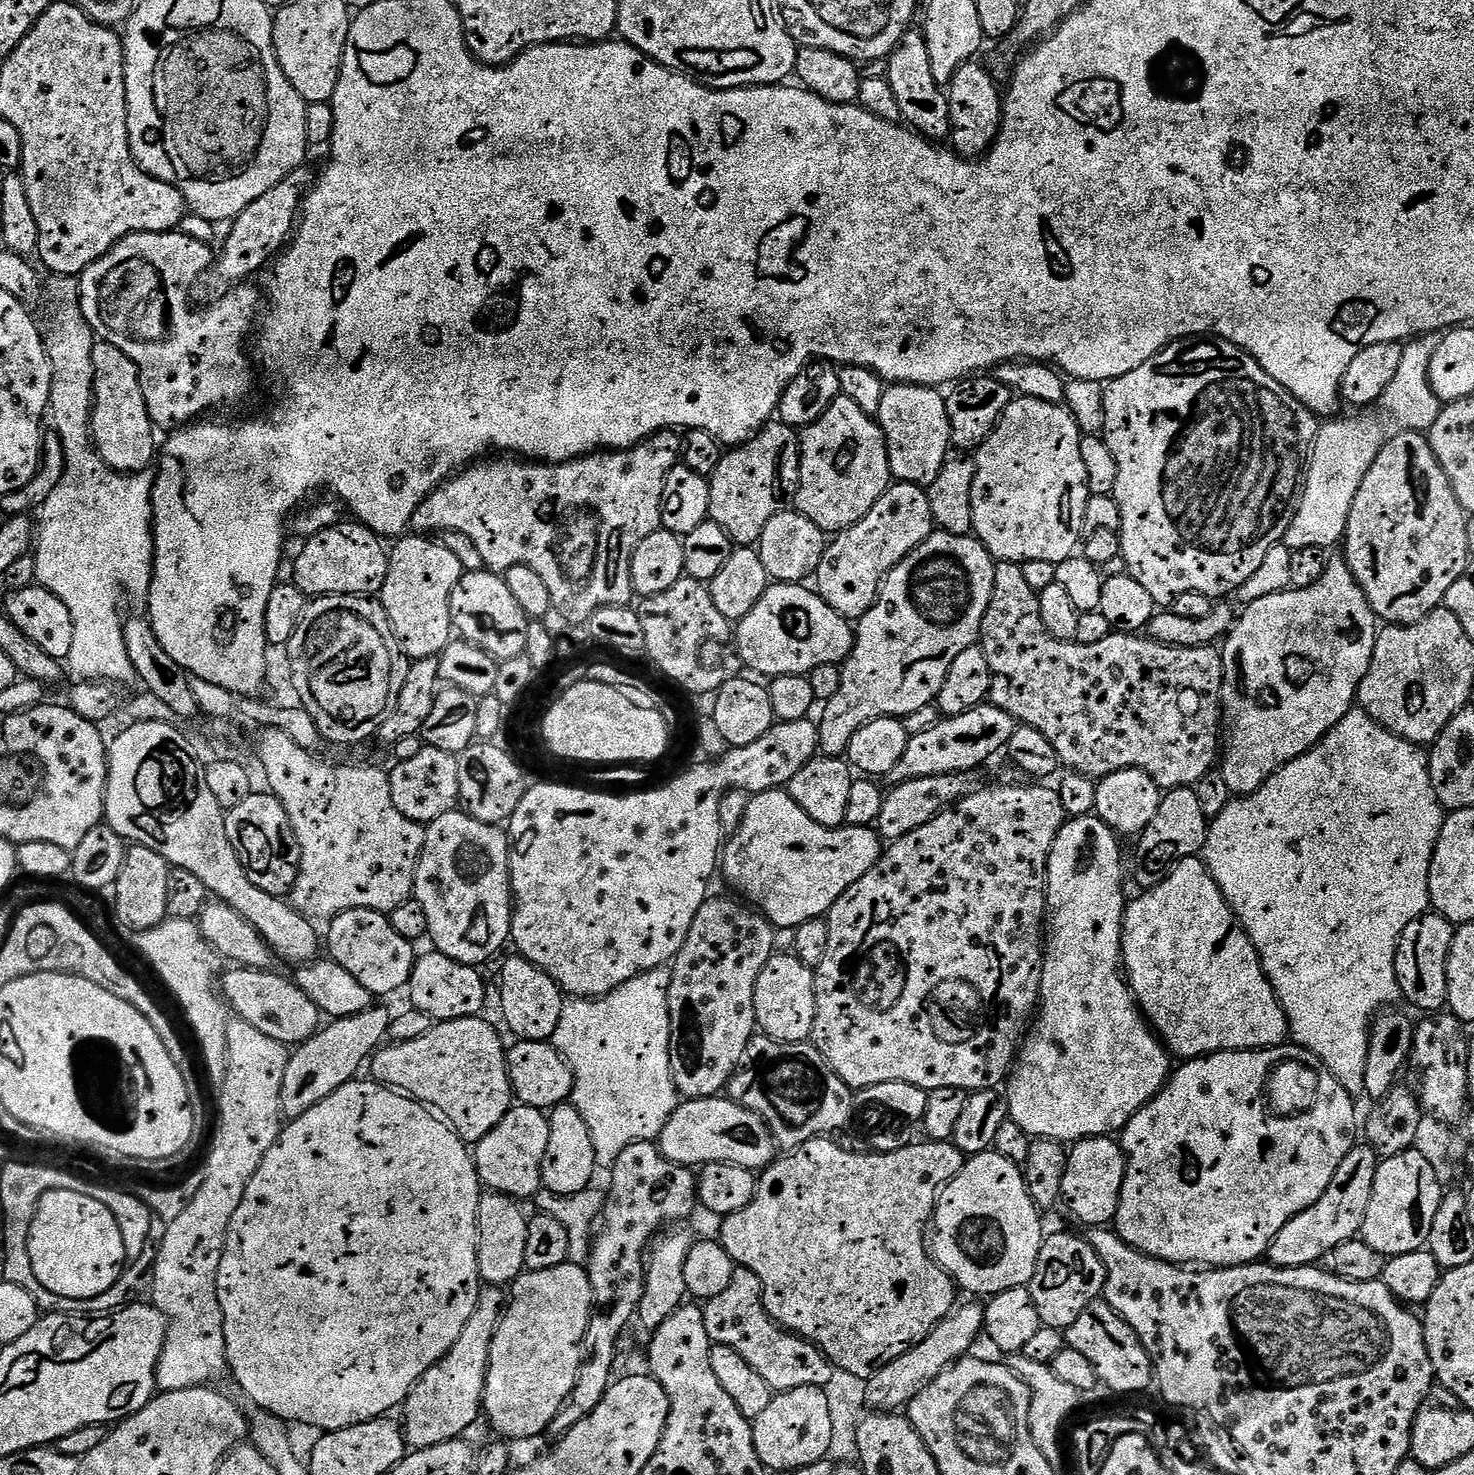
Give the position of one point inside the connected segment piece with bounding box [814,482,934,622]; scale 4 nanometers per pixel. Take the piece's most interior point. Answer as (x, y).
(848, 578)

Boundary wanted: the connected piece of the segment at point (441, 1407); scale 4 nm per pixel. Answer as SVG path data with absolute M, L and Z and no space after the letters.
M481 1287L478 1306L474 1314L470 1314L470 1322L466 1322L462 1338L458 1338L450 1351L434 1366L430 1366L426 1374L422 1374L402 1405L402 1431L409 1449L419 1450L461 1439L466 1426L482 1415L490 1350L505 1307L506 1292L503 1287Z

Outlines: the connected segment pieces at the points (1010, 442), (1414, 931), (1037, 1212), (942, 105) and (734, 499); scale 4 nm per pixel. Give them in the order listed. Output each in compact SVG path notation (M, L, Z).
M1016 396L1006 406L1002 418L996 424L996 429L989 434L986 442L982 442L974 453L976 461L976 473L974 474L974 490L971 494L972 509L974 510L974 522L972 532L976 539L980 540L986 550L991 554L992 559L1006 564L1019 564L1023 566L1027 560L1034 562L1050 562L1061 564L1066 558L1077 555L1082 544L1082 537L1085 535L1084 519L1086 518L1086 506L1088 505L1088 479L1086 478L1086 465L1082 463L1082 446L1080 437L1082 433L1078 422L1072 417L1064 404L1051 404L1042 402L1038 398L1029 396Z
M1439 914L1419 916L1414 922L1410 922L1410 926L1406 926L1406 934L1402 934L1396 955L1400 994L1414 1007L1421 1008L1424 1014L1439 1013L1447 1005L1448 959L1455 937L1454 925Z
M994 1150L983 1152L977 1156L965 1159L963 1170L936 1197L936 1211L932 1213L930 1225L930 1251L932 1258L952 1277L952 1281L956 1283L957 1289L964 1291L965 1288L966 1291L973 1292L976 1296L984 1296L983 1298L997 1296L999 1292L1005 1292L1011 1288L1023 1288L1031 1285L1034 1278L1034 1270L1038 1266L1038 1254L1042 1250L1046 1239L1046 1231L1044 1232L1044 1224L1040 1221L1040 1216L1042 1216L1041 1209L1037 1208L1030 1198L1021 1165L1010 1162L1010 1158L1002 1158L1002 1154L998 1154Z
M918 30L905 32L898 47L888 57L888 72L886 79L895 94L900 115L905 123L933 142L945 141L952 131L949 116L949 102L947 93L931 73L929 50L926 49L924 35Z
M770 422L758 435L746 443L725 451L718 466L708 481L710 486L709 517L718 526L722 526L731 537L733 545L756 546L766 530L766 522L780 512L789 511L800 488L800 432L788 424Z

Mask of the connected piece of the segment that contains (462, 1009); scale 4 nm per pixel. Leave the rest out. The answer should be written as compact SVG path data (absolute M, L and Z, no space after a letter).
M429 950L428 953L421 955L416 961L412 976L408 979L406 993L412 1001L411 1007L422 1010L430 1014L434 1022L443 1022L445 1020L457 1020L467 1016L479 1016L485 1010L484 1003L488 1000L488 988L484 985L484 980L480 977L481 969L470 964L460 964L454 958L435 950Z

